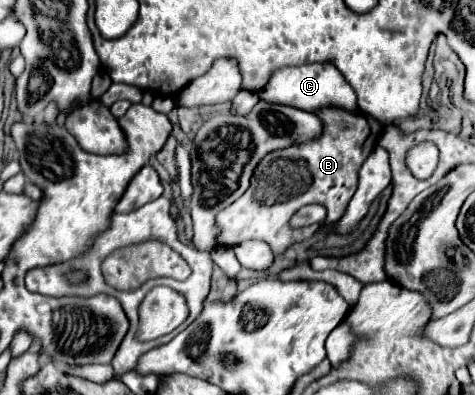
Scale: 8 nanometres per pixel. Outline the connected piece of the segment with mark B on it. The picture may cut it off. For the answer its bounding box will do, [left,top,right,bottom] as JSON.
[216,106,384,254]

